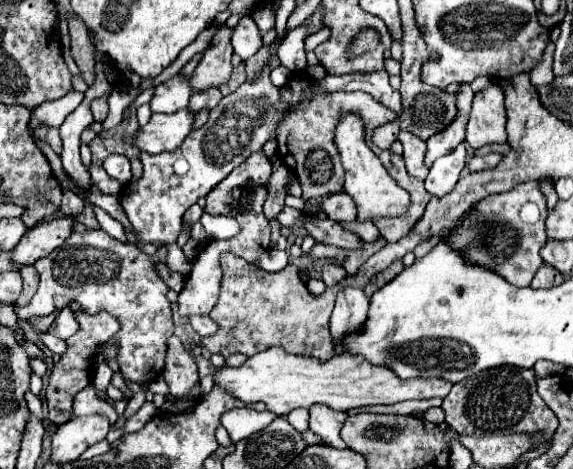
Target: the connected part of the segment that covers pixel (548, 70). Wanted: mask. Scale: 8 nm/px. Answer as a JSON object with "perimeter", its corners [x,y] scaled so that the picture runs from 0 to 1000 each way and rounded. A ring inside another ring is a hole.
{"perimeter":[[[960,92],[960,96],[953,100],[953,109],[949,109],[949,113],[953,113],[953,117],[949,117],[949,126],[946,126],[942,143],[935,143],[935,147],[928,147],[928,151],[925,151],[928,177],[932,177],[935,186],[942,186],[942,181],[960,181],[960,177],[967,173],[967,156],[963,156],[963,117],[967,117],[967,92]]]}

